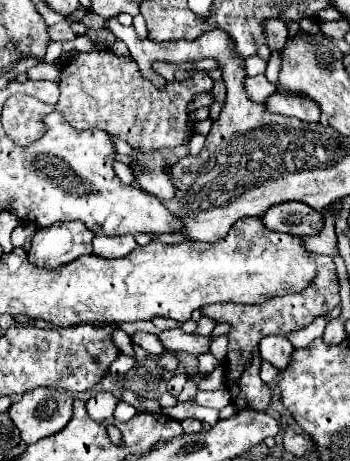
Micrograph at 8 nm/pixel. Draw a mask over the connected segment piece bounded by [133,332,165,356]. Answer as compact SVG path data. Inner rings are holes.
M135 332L133 334L133 342L135 344L139 344L141 348L145 348L149 354L163 354L165 352L165 348L157 342L157 338L153 336L153 334L145 334L145 332Z

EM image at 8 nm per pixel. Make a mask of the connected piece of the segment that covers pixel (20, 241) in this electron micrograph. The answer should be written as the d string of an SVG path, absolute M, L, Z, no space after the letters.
M19 223L18 226L14 229L11 234L11 242L13 246L16 247L23 247L27 239L33 237L36 232L36 226L34 224L28 223Z

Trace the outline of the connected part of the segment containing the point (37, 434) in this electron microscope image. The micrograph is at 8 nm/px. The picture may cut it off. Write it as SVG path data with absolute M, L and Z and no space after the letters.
M37 388L15 400L9 416L21 432L25 444L57 434L73 418L73 398L53 388Z

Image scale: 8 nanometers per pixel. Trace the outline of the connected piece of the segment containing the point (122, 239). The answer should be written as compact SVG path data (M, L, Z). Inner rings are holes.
M95 236L93 238L93 254L105 258L125 258L129 252L137 248L133 236Z

